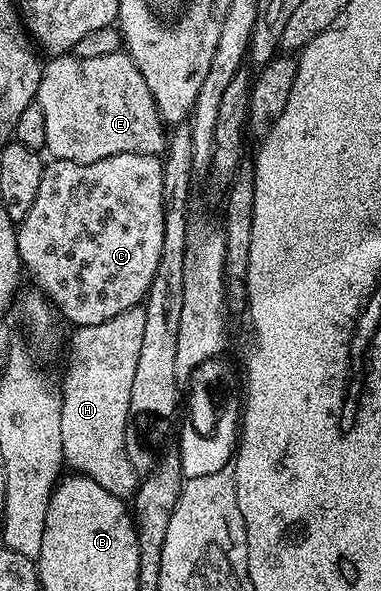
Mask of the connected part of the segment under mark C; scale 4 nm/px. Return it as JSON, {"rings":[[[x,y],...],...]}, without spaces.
{"rings":[[[118,154],[105,160],[97,160],[82,166],[79,162],[69,160],[51,160],[44,165],[41,176],[41,188],[37,188],[37,200],[33,200],[33,208],[29,208],[29,216],[18,223],[17,248],[23,269],[29,275],[39,293],[45,295],[47,301],[60,315],[63,314],[72,322],[72,327],[101,324],[105,320],[113,320],[121,312],[140,305],[149,292],[149,284],[153,284],[153,276],[157,272],[157,264],[161,260],[161,244],[163,243],[163,158],[153,154]]]}

